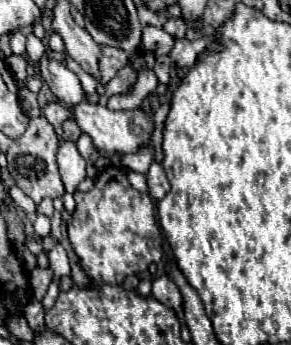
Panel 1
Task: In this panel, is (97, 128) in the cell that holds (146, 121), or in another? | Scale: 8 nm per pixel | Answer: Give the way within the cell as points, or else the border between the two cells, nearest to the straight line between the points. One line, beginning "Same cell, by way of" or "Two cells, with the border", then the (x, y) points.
Same cell, by way of (139, 138)

